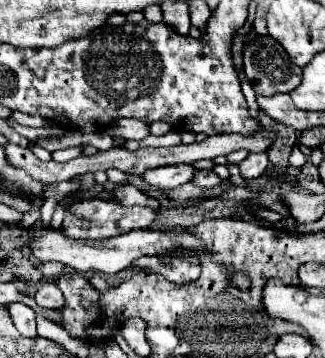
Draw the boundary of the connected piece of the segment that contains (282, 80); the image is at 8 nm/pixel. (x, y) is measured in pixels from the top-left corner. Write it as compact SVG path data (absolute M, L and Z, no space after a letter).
M257 34L243 46L243 68L255 94L275 96L287 94L301 84L301 68L297 68L287 52L271 36Z

